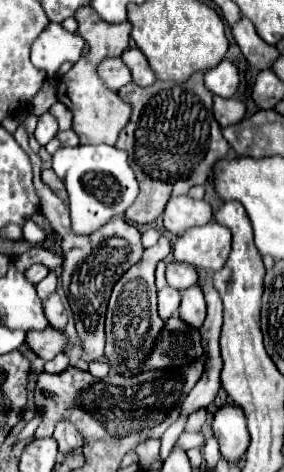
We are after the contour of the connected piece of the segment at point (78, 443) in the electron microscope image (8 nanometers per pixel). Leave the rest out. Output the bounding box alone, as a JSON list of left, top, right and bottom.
[53,420,83,454]

